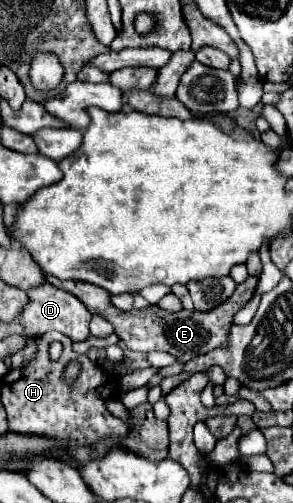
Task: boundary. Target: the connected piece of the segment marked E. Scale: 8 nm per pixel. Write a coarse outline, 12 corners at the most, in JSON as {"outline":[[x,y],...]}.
{"outline":[[247,277],[213,311],[121,311],[83,281],[45,279],[115,325],[127,349],[185,363],[229,345],[233,315],[255,293]]}

